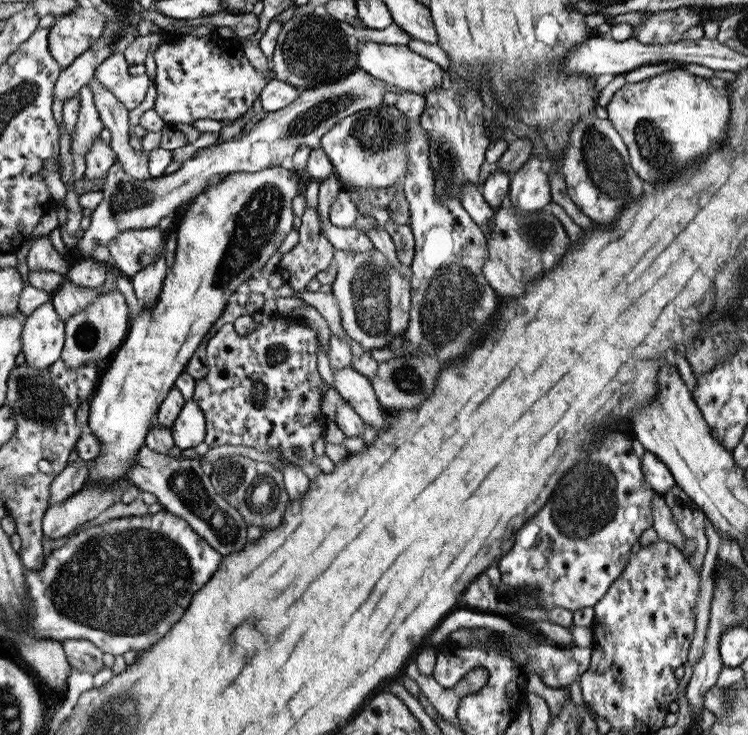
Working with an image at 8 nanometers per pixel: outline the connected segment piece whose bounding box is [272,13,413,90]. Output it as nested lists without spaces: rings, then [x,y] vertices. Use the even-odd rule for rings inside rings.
[[[300,13],[283,23],[282,31],[276,40],[276,48],[272,53],[275,78],[299,90],[334,83],[357,68],[358,45],[368,40],[406,46],[413,37],[394,23],[380,31],[368,28],[358,29],[328,14],[316,16],[314,13]]]

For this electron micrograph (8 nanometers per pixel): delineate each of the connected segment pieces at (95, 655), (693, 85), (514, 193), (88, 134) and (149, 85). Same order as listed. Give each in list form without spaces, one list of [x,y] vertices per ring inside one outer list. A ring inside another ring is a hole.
[[[68,639],[64,644],[65,656],[72,667],[95,675],[103,668],[103,653],[89,640]]]
[[[672,68],[641,82],[626,83],[606,108],[608,119],[628,147],[632,169],[650,182],[672,176],[678,168],[716,146],[732,112],[730,98],[721,84]]]
[[[536,156],[528,159],[523,166],[511,176],[509,184],[509,194],[507,202],[510,205],[518,208],[520,211],[539,211],[540,209],[548,208],[552,202],[550,194],[550,180],[547,172],[543,170],[545,165],[542,158]]]
[[[88,85],[78,90],[76,97],[80,100],[80,109],[77,119],[76,133],[71,136],[71,148],[74,154],[85,156],[98,140],[100,132],[105,127],[93,100],[93,92]]]
[[[123,53],[103,60],[93,76],[129,110],[135,109],[155,88],[154,79],[147,73],[134,76],[134,65],[128,63]]]

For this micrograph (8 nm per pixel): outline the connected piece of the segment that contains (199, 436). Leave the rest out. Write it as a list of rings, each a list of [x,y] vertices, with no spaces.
[[[188,400],[170,430],[176,447],[186,453],[205,442],[208,432],[205,412],[197,402]]]

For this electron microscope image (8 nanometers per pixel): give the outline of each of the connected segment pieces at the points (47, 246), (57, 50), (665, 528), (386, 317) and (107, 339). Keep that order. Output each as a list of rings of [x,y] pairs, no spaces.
[[[48,235],[40,236],[32,243],[26,256],[26,261],[30,271],[44,269],[58,272],[63,276],[63,280],[68,279],[70,267],[62,255],[54,248]]]
[[[78,6],[66,16],[56,16],[50,36],[50,52],[62,68],[68,68],[101,38],[105,20],[104,14],[94,7]]]
[[[656,492],[654,494],[651,508],[653,511],[653,527],[658,534],[658,538],[670,541],[682,553],[686,554],[686,538],[684,538],[684,534],[680,532],[678,525],[676,525],[672,510],[661,493]]]
[[[335,249],[334,260],[338,263],[337,276],[332,284],[332,293],[337,298],[340,307],[342,326],[345,332],[362,348],[384,348],[398,338],[404,336],[410,322],[410,308],[412,308],[412,283],[398,272],[398,268],[390,266],[386,258],[376,249],[370,252],[350,252],[350,250]]]
[[[104,291],[94,299],[89,305],[86,305],[79,313],[68,318],[66,323],[65,348],[62,350],[61,359],[69,368],[78,367],[82,363],[88,364],[88,361],[94,361],[98,364],[106,356],[110,356],[122,342],[128,338],[128,303],[126,298],[118,291]]]

